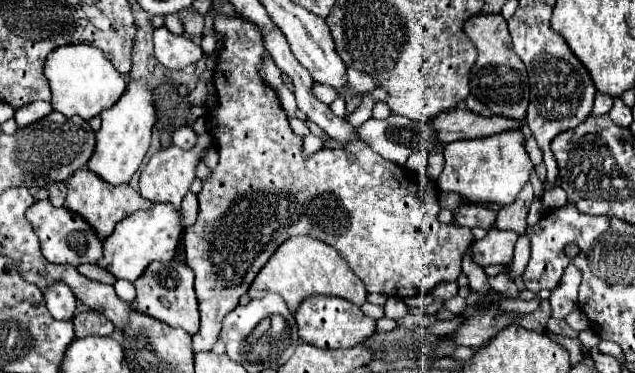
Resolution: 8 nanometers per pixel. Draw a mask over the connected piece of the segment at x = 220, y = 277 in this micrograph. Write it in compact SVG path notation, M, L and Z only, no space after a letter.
M215 16L215 32L225 36L225 44L213 72L219 108L213 110L213 114L207 114L207 122L219 146L219 164L203 182L203 190L197 196L197 222L183 232L183 248L187 266L195 272L195 292L201 314L201 328L193 334L193 352L197 354L213 348L223 316L237 306L239 298L247 292L249 284L277 246L291 236L311 234L313 238L333 246L353 274L361 278L367 292L411 298L429 294L439 282L457 280L461 274L461 258L471 246L473 234L467 228L455 224L447 226L437 220L437 186L433 186L425 176L421 176L419 182L419 176L413 170L405 168L403 172L403 168L383 160L383 156L373 152L365 142L355 142L337 150L321 148L317 154L303 160L301 136L293 134L285 112L279 108L277 94L269 90L259 74L261 62L269 56L263 48L261 32L239 16Z

